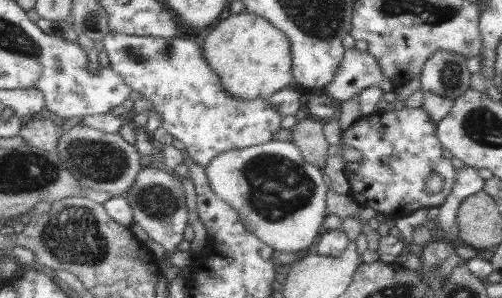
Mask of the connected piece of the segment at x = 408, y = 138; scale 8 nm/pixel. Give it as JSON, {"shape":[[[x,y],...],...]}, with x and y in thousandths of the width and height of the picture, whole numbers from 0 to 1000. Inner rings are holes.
{"shape":[[[793,356],[773,376],[709,396],[677,460],[677,493],[701,493],[717,510],[717,537],[689,547],[683,574],[695,621],[695,658],[717,691],[737,695],[747,711],[769,718],[777,738],[789,738],[821,718],[829,701],[875,695],[900,628],[906,574],[896,537],[880,523],[878,487],[869,473],[865,406],[837,362],[805,362]],[[867,574],[880,597],[880,628],[875,644],[853,648],[847,638],[851,594]]]}

